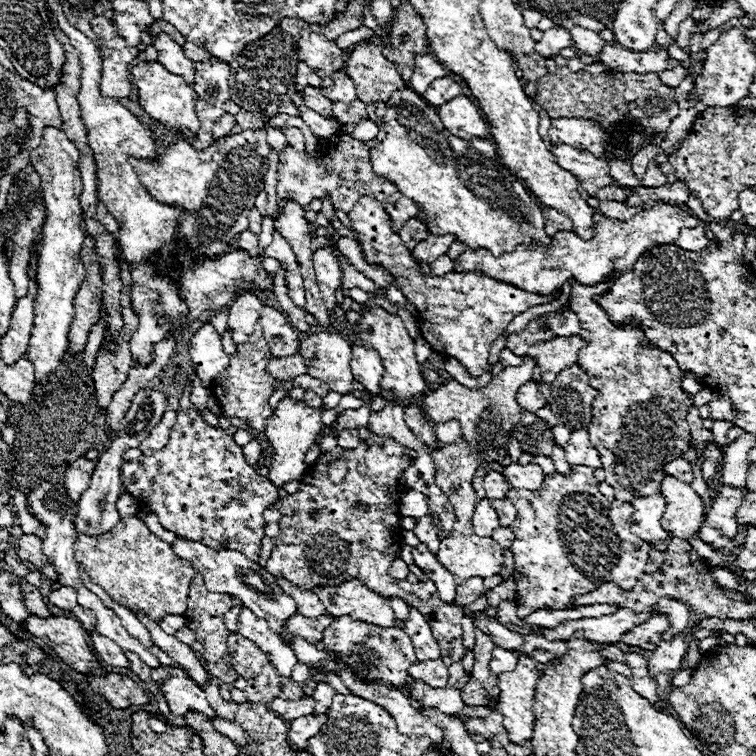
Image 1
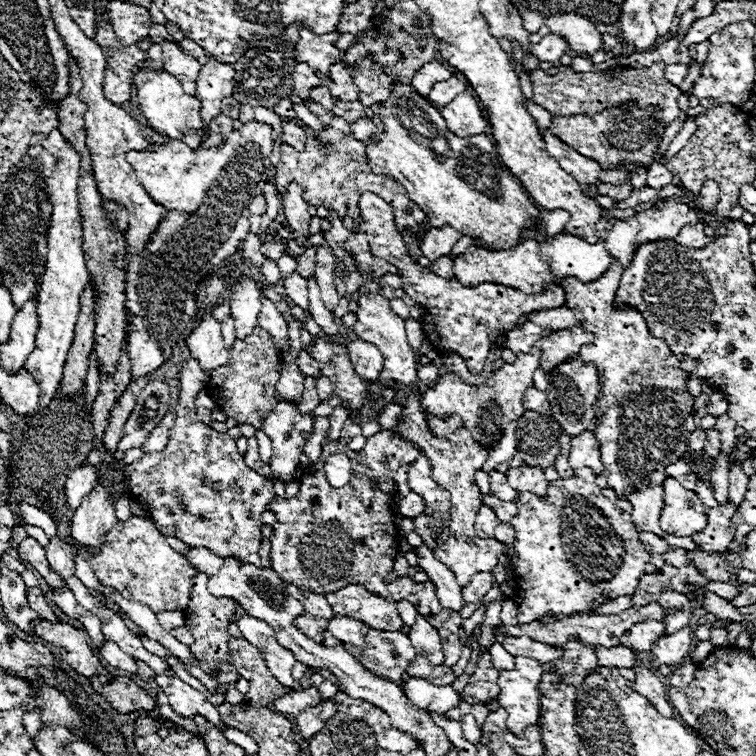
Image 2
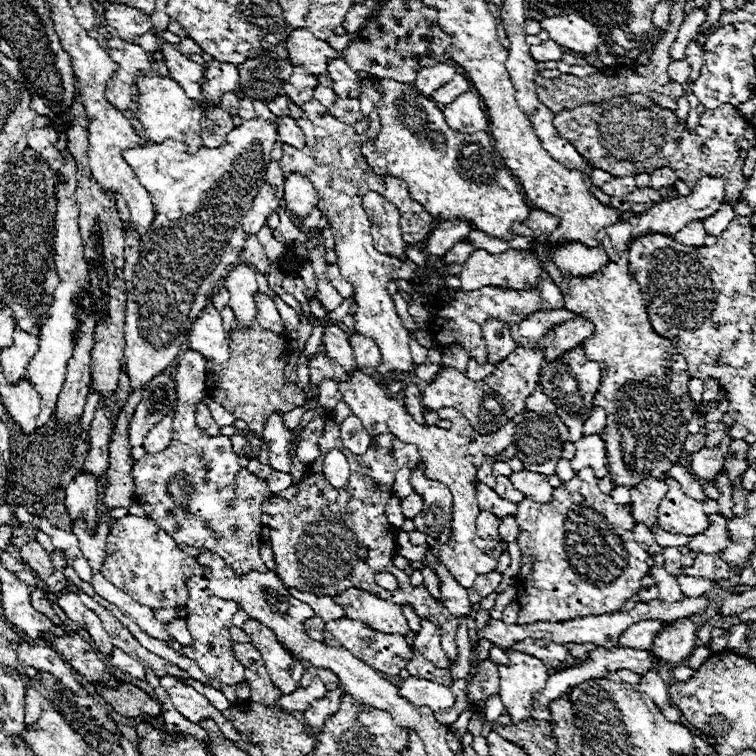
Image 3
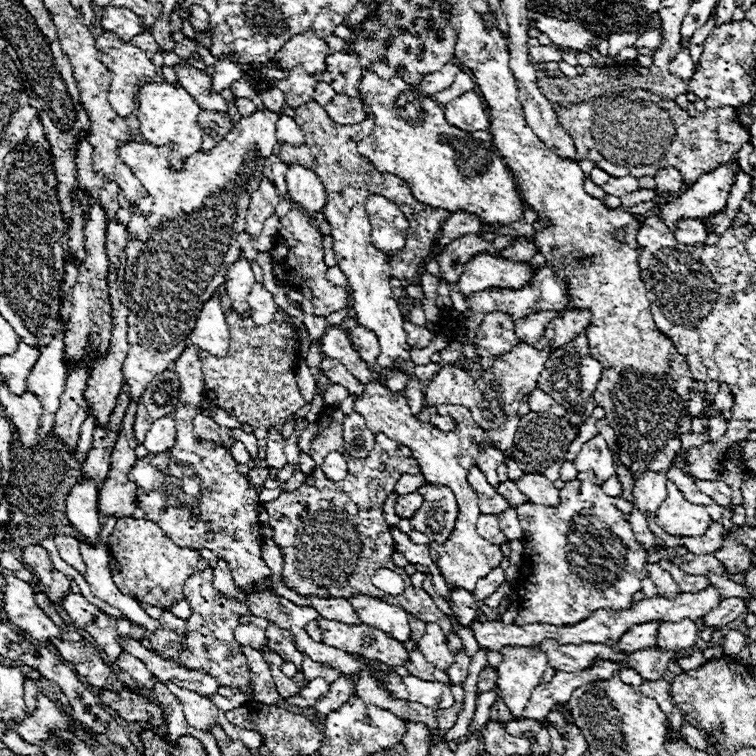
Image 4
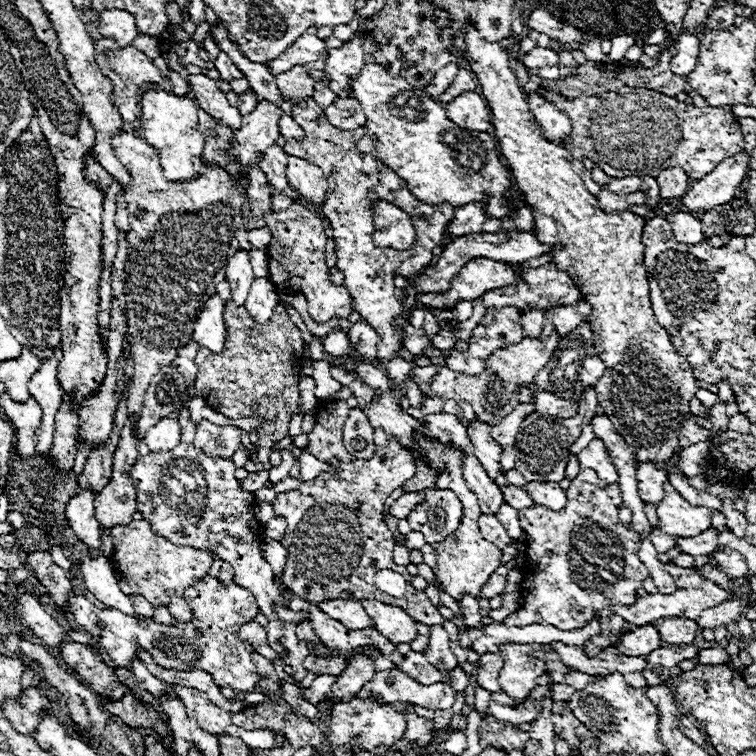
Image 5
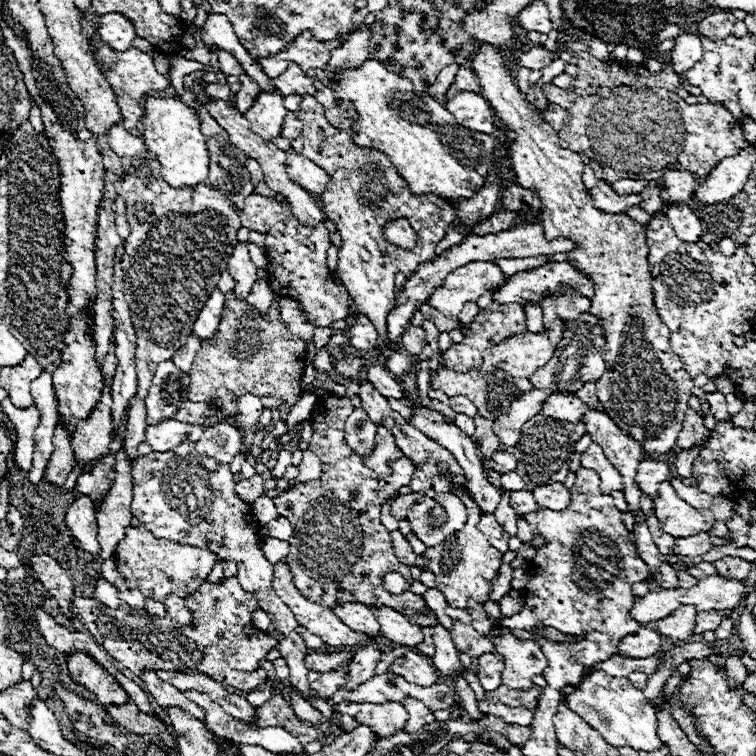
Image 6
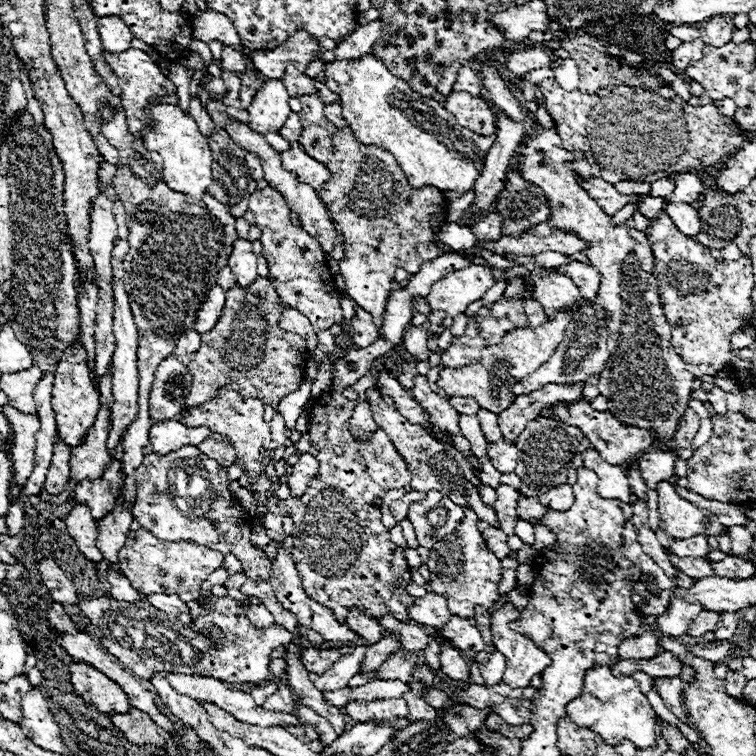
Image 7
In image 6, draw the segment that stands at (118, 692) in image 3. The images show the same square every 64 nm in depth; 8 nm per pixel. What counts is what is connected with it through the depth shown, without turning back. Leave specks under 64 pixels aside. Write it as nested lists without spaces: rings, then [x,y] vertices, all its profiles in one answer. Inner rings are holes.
[[[128,702],[124,706],[108,706],[106,712],[114,718],[114,722],[118,722],[120,726],[124,726],[128,732],[132,732],[136,736],[160,736],[168,748],[176,746],[174,738],[168,734],[168,728],[158,718],[152,718],[152,716],[140,712],[136,708],[136,704],[132,704],[132,702]]]

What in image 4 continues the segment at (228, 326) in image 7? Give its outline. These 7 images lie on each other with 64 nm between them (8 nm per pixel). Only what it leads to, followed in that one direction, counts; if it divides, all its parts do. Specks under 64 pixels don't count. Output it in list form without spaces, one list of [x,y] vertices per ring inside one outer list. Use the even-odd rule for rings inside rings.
[[[236,310],[226,316],[230,328],[230,348],[224,358],[210,356],[200,350],[204,396],[214,406],[224,408],[238,422],[252,426],[258,446],[264,448],[270,426],[284,428],[286,418],[304,406],[304,398],[296,386],[296,362],[300,356],[300,340],[296,328],[286,322],[282,310],[266,326],[256,326],[250,318],[242,318]]]

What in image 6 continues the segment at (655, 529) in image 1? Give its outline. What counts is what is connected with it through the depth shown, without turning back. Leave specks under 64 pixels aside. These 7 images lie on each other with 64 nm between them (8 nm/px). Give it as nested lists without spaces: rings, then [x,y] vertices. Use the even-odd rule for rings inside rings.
[[[644,458],[638,464],[638,472],[636,472],[636,482],[640,484],[640,488],[650,496],[656,498],[658,494],[658,484],[664,480],[670,480],[672,472],[670,472],[670,464],[664,460],[656,460],[656,458]]]

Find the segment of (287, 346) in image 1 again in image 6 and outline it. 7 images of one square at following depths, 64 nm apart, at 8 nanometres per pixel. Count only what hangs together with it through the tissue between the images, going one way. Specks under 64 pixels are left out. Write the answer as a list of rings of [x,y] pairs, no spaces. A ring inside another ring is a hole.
[[[258,279],[256,284],[252,286],[252,292],[248,294],[246,300],[251,306],[256,308],[260,314],[266,314],[272,304],[272,292],[270,292],[268,280]]]

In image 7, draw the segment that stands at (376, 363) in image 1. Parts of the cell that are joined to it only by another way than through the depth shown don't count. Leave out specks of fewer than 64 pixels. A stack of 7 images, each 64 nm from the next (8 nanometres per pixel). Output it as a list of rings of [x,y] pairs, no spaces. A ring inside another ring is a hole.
[[[354,306],[356,308],[356,314],[354,318],[350,320],[350,326],[352,326],[352,340],[354,344],[358,344],[360,348],[366,348],[368,344],[372,344],[376,338],[378,338],[378,328],[376,324],[372,322],[372,316],[360,308],[360,306]]]

